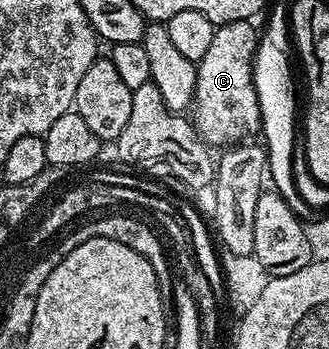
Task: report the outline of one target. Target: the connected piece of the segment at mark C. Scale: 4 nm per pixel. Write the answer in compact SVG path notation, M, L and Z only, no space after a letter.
M252 21L232 22L216 27L207 56L197 63L197 83L191 107L191 121L197 137L210 147L228 148L246 141L248 134L258 133L261 125L253 83L253 62L257 54L259 33Z

